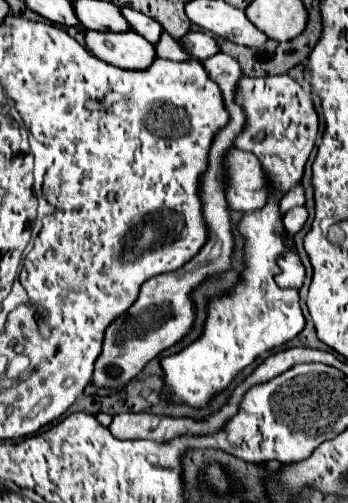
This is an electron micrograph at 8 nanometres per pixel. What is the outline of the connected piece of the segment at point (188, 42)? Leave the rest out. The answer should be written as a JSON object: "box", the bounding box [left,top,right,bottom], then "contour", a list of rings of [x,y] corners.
{"box":[180,32,218,62],"contour":[[[188,32],[186,36],[182,36],[180,40],[180,46],[194,58],[198,58],[200,62],[206,60],[208,56],[214,56],[218,52],[218,46],[216,46],[216,40],[212,34],[208,32]]]}

